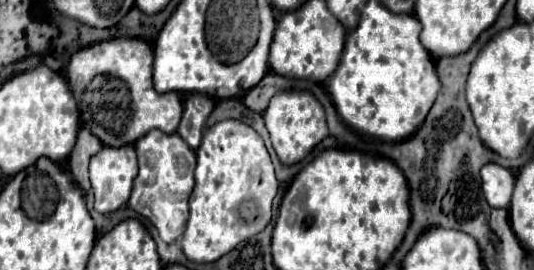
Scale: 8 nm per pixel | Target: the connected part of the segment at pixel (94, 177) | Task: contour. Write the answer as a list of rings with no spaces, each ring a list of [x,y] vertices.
[[[103,145],[99,153],[95,153],[89,161],[89,173],[91,173],[91,187],[95,193],[95,209],[99,213],[113,213],[123,203],[127,203],[133,187],[133,179],[137,177],[137,157],[133,145],[123,147],[111,147]]]

